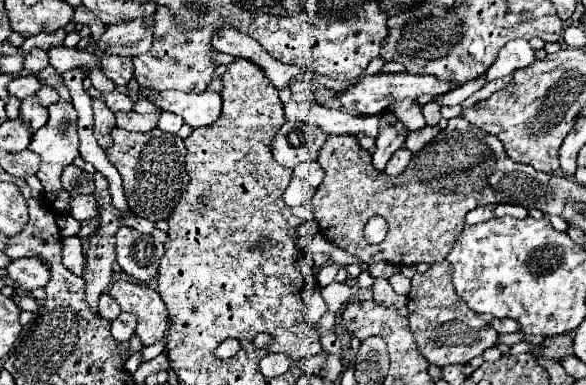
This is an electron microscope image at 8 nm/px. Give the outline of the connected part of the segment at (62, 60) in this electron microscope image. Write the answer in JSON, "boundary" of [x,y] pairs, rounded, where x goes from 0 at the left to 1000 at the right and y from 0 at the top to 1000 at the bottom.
{"boundary":[[[109,117],[85,122],[82,127],[82,153],[85,153],[85,169],[102,195],[116,179],[126,179],[126,174],[147,174],[154,184],[167,179],[167,143],[154,138],[147,127],[133,127],[133,122],[123,122],[123,127],[116,127]]]}

